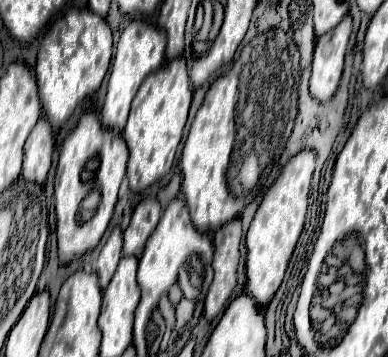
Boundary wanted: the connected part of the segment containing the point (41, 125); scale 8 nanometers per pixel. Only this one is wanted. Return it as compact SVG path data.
M45 117L37 121L33 131L25 141L25 155L23 155L23 179L43 185L51 167L53 157L53 131Z

